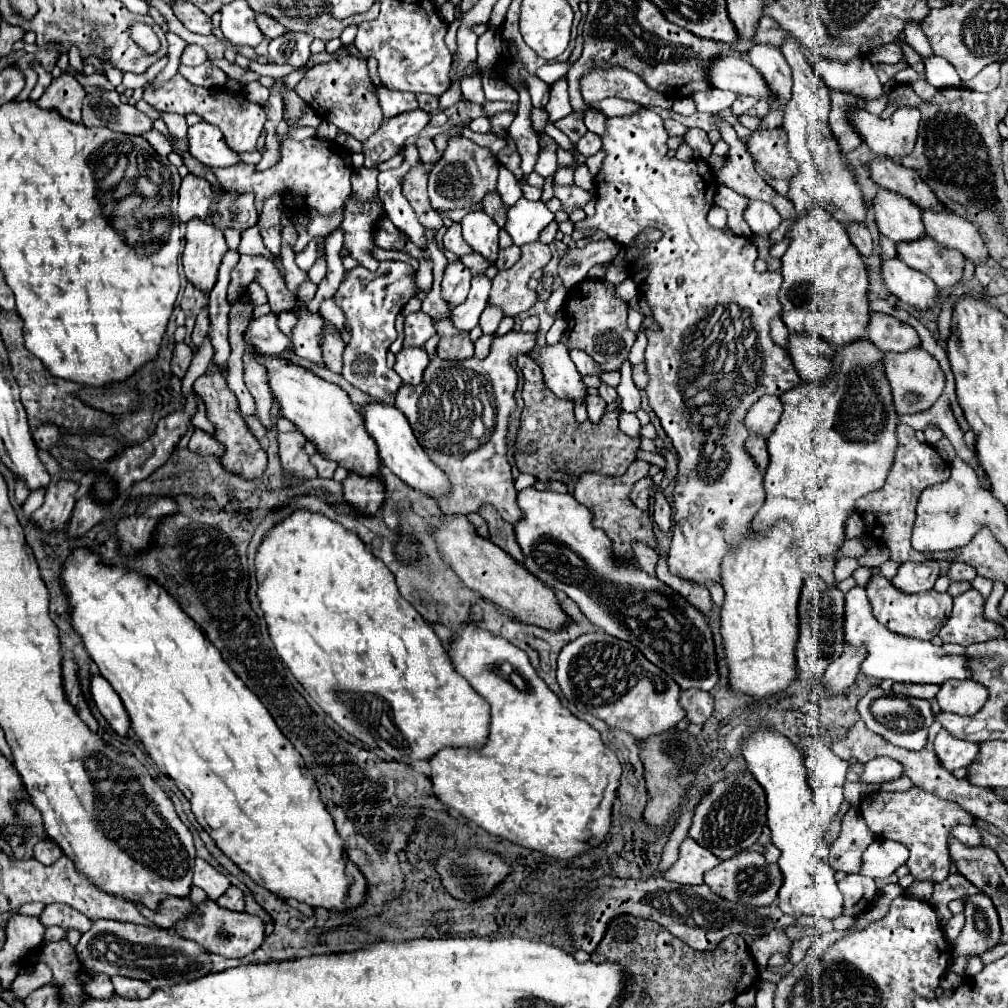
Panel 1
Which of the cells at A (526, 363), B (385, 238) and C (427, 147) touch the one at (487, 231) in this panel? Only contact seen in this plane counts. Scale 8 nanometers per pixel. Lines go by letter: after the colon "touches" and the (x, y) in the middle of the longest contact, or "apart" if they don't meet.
A: apart
B: apart
C: apart

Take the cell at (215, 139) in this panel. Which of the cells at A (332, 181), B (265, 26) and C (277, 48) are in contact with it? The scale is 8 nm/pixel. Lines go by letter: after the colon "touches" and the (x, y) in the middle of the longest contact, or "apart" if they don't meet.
A: touches (226, 166)
B: apart
C: apart

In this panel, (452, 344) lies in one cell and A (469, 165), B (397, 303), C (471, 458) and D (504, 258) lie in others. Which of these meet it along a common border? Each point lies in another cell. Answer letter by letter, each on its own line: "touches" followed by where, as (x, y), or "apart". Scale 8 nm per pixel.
A: apart
B: apart
C: touches (453, 360)
D: apart

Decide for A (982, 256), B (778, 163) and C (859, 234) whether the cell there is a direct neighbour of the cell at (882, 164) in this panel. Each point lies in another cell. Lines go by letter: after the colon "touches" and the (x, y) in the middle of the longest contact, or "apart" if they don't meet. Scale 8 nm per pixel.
A: touches (933, 210)
B: apart
C: apart

